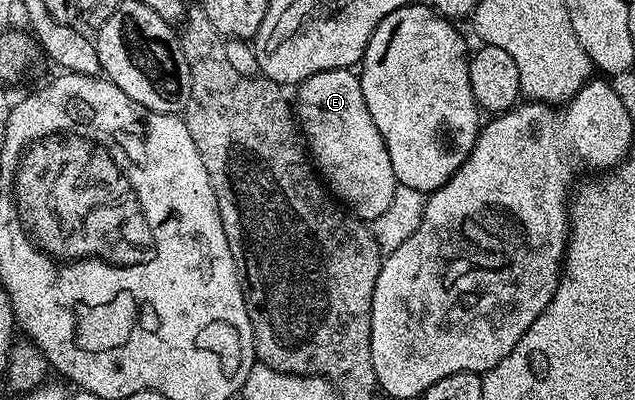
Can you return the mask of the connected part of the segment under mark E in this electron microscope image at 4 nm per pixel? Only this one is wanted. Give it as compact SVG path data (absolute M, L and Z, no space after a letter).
M349 68L319 72L300 83L295 93L295 117L300 133L328 189L366 224L383 216L399 183L395 168L391 168L391 156L387 156L387 144L383 144L375 120L367 112L360 77Z

